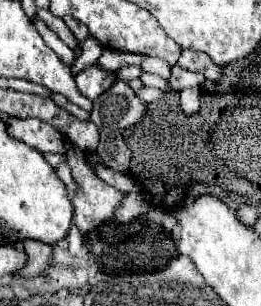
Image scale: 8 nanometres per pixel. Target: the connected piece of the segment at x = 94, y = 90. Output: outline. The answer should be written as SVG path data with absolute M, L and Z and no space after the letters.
M97 63L85 67L83 71L79 71L75 75L75 81L77 81L81 95L85 95L91 101L95 101L101 93L105 93L117 79L119 79L117 71L107 71Z

